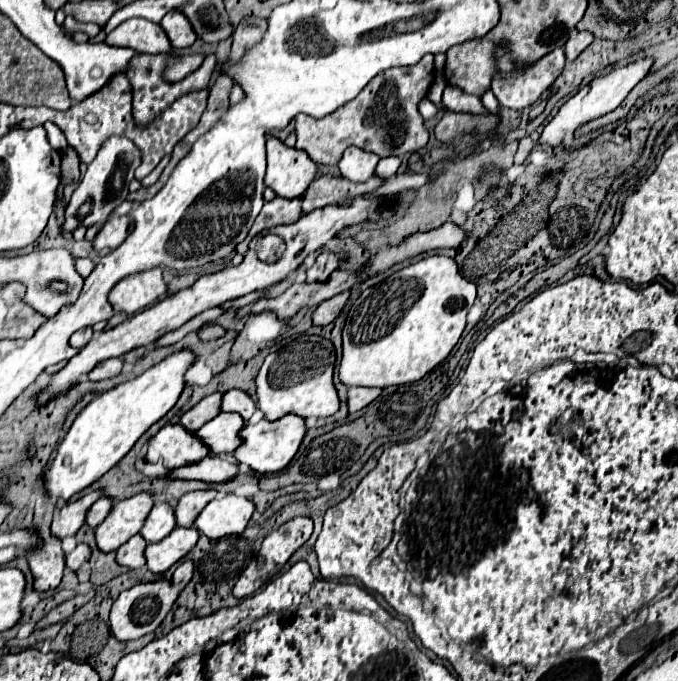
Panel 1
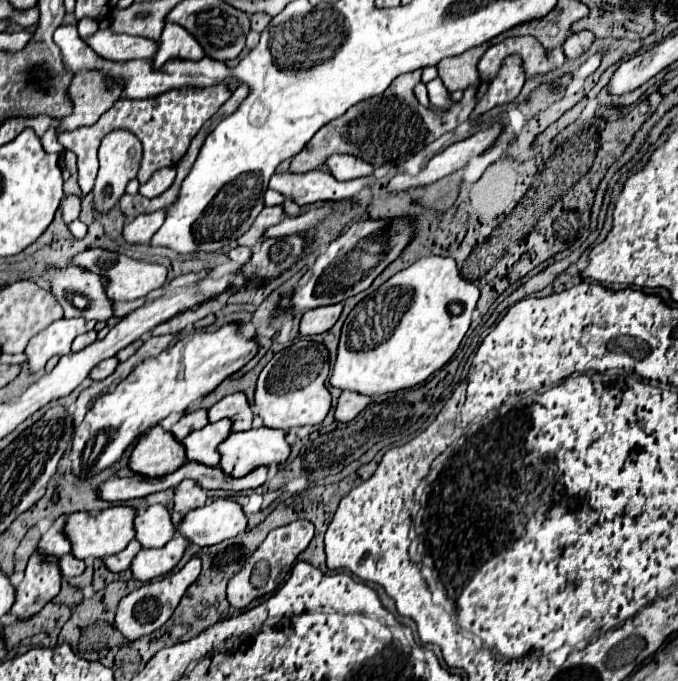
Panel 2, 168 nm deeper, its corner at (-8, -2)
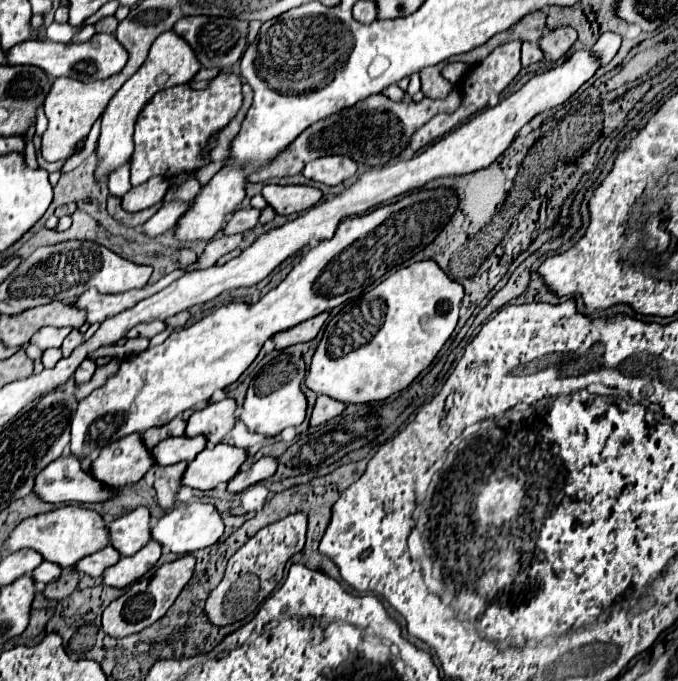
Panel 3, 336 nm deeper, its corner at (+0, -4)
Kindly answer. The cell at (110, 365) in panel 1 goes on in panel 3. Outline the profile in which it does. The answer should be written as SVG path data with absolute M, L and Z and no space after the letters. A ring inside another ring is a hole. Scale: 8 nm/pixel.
M84 360L80 364L80 368L74 372L74 378L78 384L84 384L84 382L90 382L92 376L94 376L94 370L96 370L96 362L94 360Z

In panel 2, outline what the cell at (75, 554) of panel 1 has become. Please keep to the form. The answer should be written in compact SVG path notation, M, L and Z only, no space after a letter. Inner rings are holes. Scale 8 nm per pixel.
M66 554L64 558L60 558L60 574L62 578L72 578L84 572L84 562L80 562L78 558L72 558L70 554Z

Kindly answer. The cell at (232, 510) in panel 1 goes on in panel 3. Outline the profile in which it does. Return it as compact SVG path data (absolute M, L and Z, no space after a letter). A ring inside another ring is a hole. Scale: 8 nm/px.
M204 502L174 506L170 512L166 512L160 520L152 524L152 538L160 542L166 550L176 552L176 554L208 548L216 544L222 534L224 534L224 520L220 512L212 504L204 504Z

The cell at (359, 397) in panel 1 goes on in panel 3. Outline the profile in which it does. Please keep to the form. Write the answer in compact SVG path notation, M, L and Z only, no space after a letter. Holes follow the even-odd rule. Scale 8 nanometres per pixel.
M318 396L316 404L314 404L314 410L312 410L310 426L318 426L318 424L324 424L324 422L340 416L344 412L344 408L346 408L344 402L332 400L330 396Z

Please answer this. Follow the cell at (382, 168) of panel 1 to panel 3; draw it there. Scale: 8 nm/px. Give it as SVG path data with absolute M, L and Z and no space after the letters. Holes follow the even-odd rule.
M266 184L262 188L262 196L278 214L288 216L312 208L322 198L322 192L314 186L304 186L304 184L294 184L294 186Z

